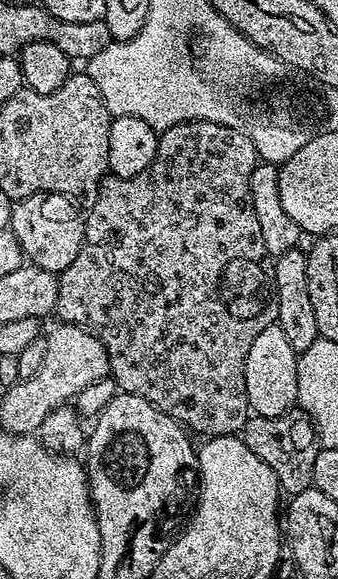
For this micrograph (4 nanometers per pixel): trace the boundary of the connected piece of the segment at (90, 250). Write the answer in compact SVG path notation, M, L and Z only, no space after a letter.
M184 121L175 127L164 130L157 138L157 154L151 163L151 167L147 167L147 171L143 171L134 177L114 177L107 175L101 181L101 186L97 192L97 198L93 204L88 206L87 212L84 214L85 238L81 244L79 255L75 255L75 263L71 263L71 267L67 267L59 274L59 295L57 296L56 316L66 325L77 325L81 329L87 329L95 334L103 343L103 347L107 351L107 359L109 360L109 377L118 386L120 392L133 393L137 397L147 399L155 408L161 406L161 393L173 393L173 397L177 397L177 401L185 401L185 393L189 393L189 361L221 361L221 353L233 353L233 345L251 345L255 343L255 338L262 331L267 331L267 327L276 325L277 312L279 311L279 303L277 302L277 284L273 278L273 261L270 258L267 247L263 243L263 235L259 231L259 219L255 219L255 207L253 206L253 196L249 188L251 187L251 171L255 171L255 167L259 164L259 147L253 142L252 136L248 132L240 133L240 128L231 125L220 125L215 122L207 121Z

